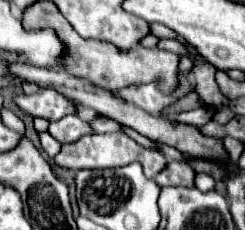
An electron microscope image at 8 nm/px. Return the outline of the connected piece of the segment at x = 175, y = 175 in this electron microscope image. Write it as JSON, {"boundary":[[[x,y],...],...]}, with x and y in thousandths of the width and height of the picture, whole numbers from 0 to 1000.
{"boundary":[[[694,704],[669,739],[653,739],[629,783],[669,809],[792,809],[792,739],[759,704]]]}

